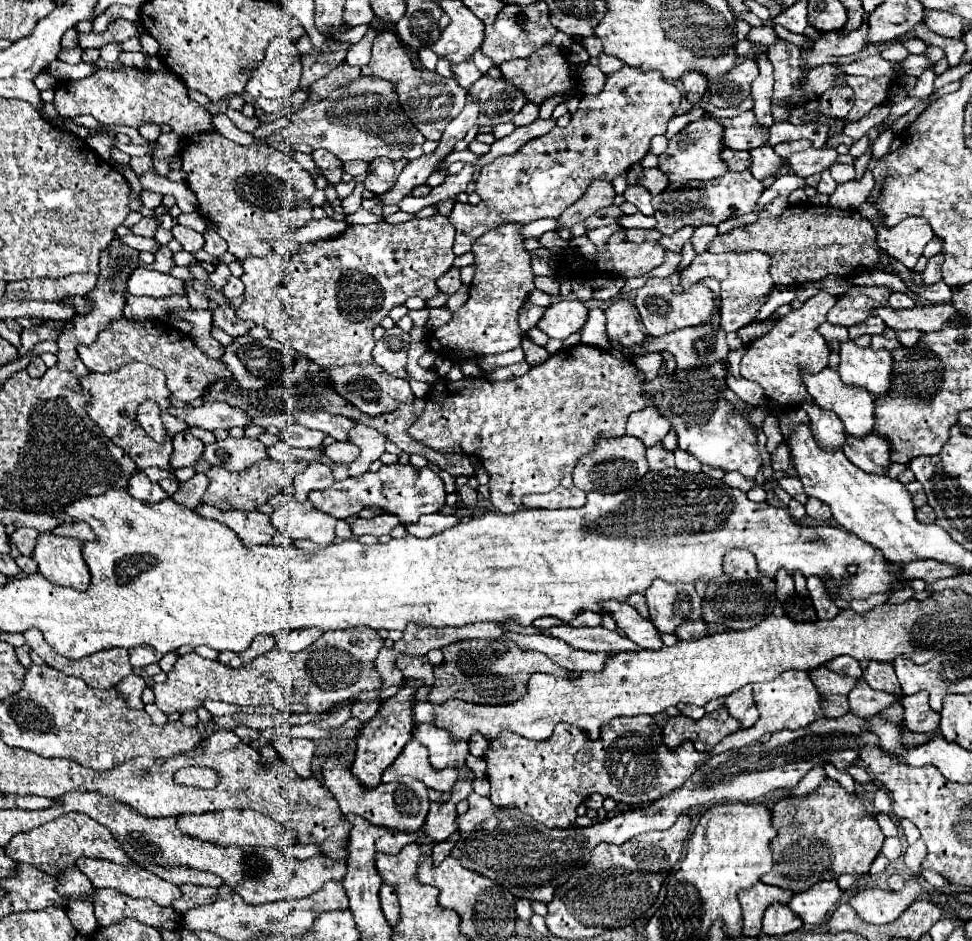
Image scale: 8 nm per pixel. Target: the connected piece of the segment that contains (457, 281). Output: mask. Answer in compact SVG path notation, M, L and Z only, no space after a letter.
M451 267L447 271L447 275L441 275L437 279L437 287L439 287L439 291L443 291L447 295L453 295L461 287L461 273L459 273L459 269Z

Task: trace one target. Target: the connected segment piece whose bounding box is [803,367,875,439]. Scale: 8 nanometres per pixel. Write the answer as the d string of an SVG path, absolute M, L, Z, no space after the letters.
M829 367L823 369L819 375L807 375L807 377L803 377L803 383L805 383L809 395L815 399L815 403L819 407L835 411L843 419L847 435L851 435L855 439L863 439L863 437L867 437L873 431L873 427L875 427L875 415L873 415L875 403L873 403L871 395L867 395L867 391L859 391L859 387L847 387L841 381L839 373L833 371L833 369L829 369Z

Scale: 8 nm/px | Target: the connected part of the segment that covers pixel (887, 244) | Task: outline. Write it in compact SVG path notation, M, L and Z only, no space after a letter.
M861 205L859 213L869 219L877 231L877 245L885 249L893 259L901 261L905 267L913 269L917 259L923 255L923 247L931 241L933 231L923 217L903 219L895 227L883 227L883 221L877 219L875 205Z

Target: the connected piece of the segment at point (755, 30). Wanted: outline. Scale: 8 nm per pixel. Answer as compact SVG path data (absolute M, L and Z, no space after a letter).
M772 26L752 27L747 34L746 40L762 46L771 46L778 41L779 37Z

